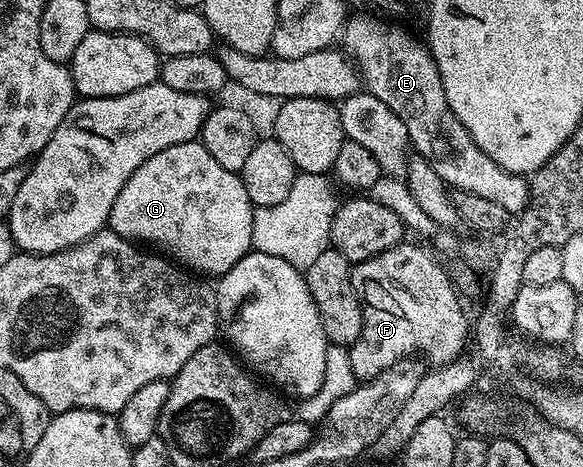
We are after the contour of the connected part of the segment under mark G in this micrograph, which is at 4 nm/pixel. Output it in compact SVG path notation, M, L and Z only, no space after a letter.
M195 140L164 148L164 152L156 152L156 156L144 160L144 164L132 172L128 184L120 188L120 196L116 196L116 204L112 204L108 226L121 238L127 238L135 244L145 244L169 256L187 271L202 276L221 276L228 273L245 254L251 253L255 209L241 177L235 171L221 166L212 157L212 152L208 152L201 141Z

